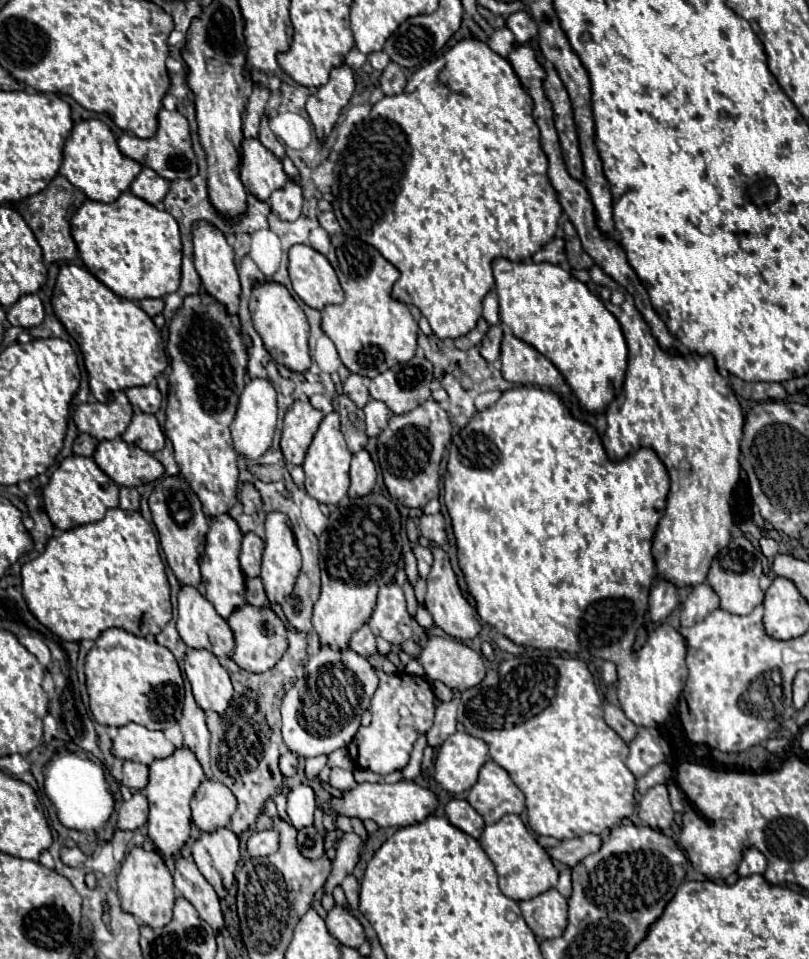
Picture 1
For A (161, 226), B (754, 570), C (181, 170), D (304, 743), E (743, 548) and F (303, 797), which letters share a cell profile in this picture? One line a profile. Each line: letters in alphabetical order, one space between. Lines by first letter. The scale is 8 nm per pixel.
A
B E
C
D
F

